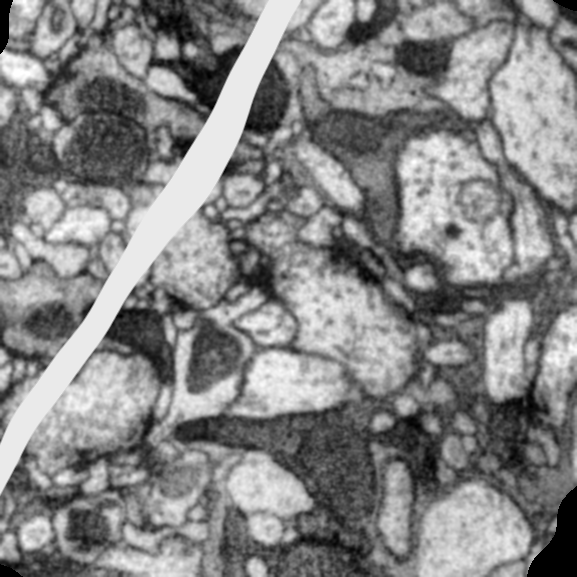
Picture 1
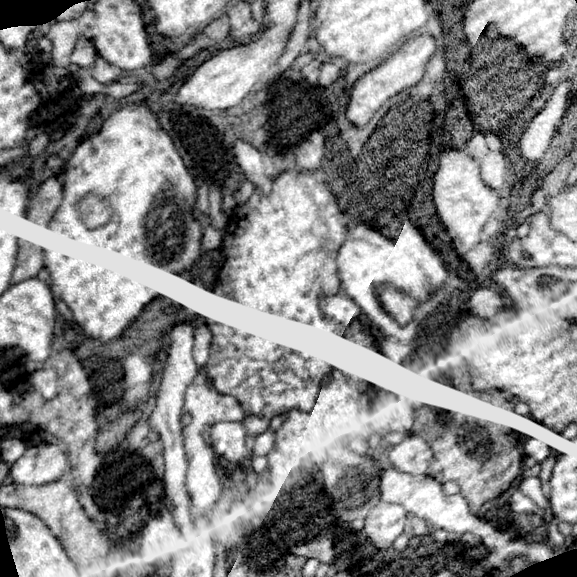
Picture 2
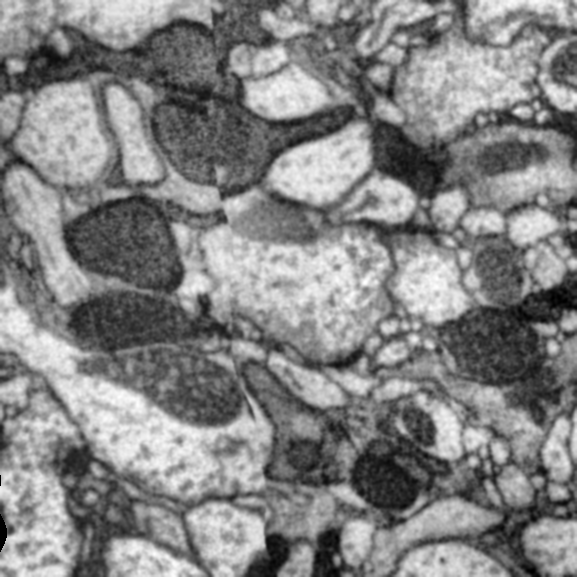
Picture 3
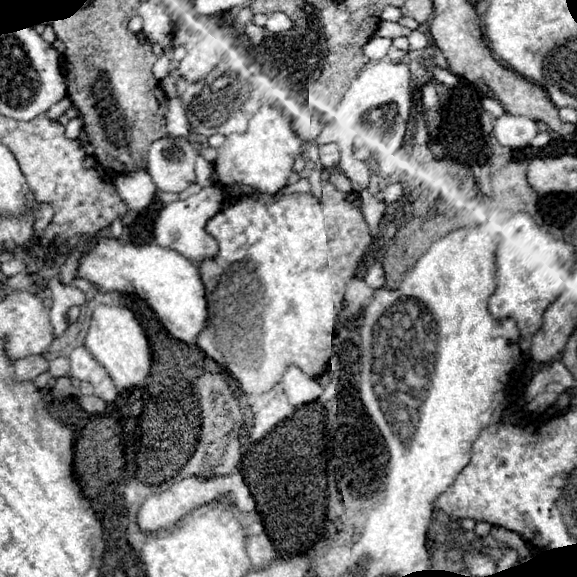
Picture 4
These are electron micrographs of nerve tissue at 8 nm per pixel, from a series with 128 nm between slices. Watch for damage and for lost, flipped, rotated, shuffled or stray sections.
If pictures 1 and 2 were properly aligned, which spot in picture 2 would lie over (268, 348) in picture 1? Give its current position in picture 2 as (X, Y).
(342, 287)

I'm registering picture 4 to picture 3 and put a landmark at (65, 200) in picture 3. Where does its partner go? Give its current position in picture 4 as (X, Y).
(260, 548)

